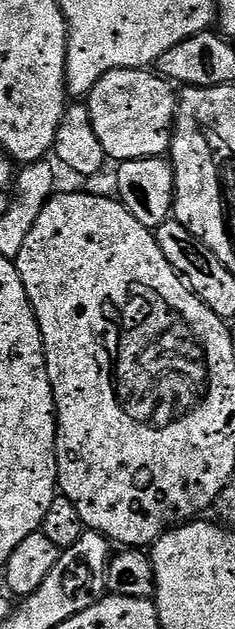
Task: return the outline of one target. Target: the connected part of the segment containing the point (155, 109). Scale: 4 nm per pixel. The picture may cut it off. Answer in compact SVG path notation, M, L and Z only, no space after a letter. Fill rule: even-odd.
M128 68L103 74L90 90L87 103L91 126L95 126L99 146L103 146L106 157L113 162L164 157L173 142L177 97L174 85L153 70Z

